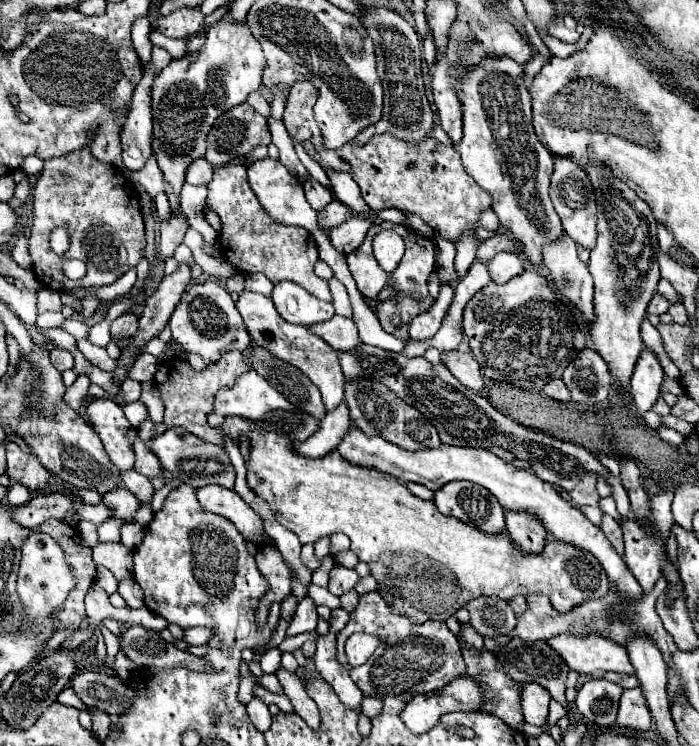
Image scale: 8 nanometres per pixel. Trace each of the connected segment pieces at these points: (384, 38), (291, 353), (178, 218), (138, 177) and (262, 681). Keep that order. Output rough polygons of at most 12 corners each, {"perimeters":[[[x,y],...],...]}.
{"perimeters":[[[387,9],[361,23],[377,47],[381,121],[353,141],[391,133],[423,141],[433,111],[413,25]],[[243,291],[237,309],[251,339],[301,369],[327,413],[343,401],[337,353],[273,301]],[[181,205],[161,223],[157,267],[173,255],[189,229]],[[155,155],[143,169],[131,171],[129,179],[151,197],[163,191],[163,173]],[[275,675],[253,677],[255,683],[271,693],[283,693]]]}

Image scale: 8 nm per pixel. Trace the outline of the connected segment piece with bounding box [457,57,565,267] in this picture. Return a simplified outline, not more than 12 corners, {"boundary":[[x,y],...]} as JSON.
{"boundary":[[523,67],[461,77],[467,173],[539,267],[563,233]]}

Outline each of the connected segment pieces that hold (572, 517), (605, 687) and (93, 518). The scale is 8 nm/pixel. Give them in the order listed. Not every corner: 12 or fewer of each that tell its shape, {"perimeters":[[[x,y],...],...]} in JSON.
{"perimeters":[[[351,427],[353,465],[441,489],[471,481],[591,551],[619,593],[641,585],[605,533],[553,485],[485,449],[405,451]],[[589,679],[575,705],[583,719],[613,725],[623,689]],[[101,501],[99,505],[77,503],[77,519],[95,525],[113,517],[113,511]]]}

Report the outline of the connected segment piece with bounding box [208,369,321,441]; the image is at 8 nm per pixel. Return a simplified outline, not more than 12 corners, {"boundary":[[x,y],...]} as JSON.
{"boundary":[[253,369],[217,393],[211,427],[227,415],[305,441],[319,419],[297,415]]}

